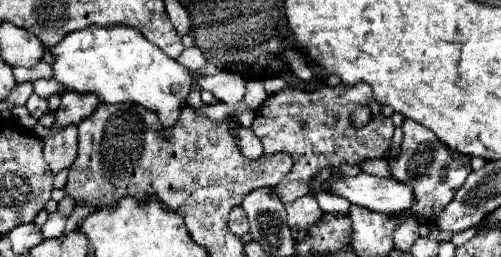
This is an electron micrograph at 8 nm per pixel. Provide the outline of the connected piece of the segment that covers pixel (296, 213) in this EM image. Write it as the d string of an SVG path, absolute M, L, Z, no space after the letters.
M313 196L297 198L295 202L285 204L285 210L287 210L287 224L295 232L309 230L319 220L319 216L323 216L323 212Z

